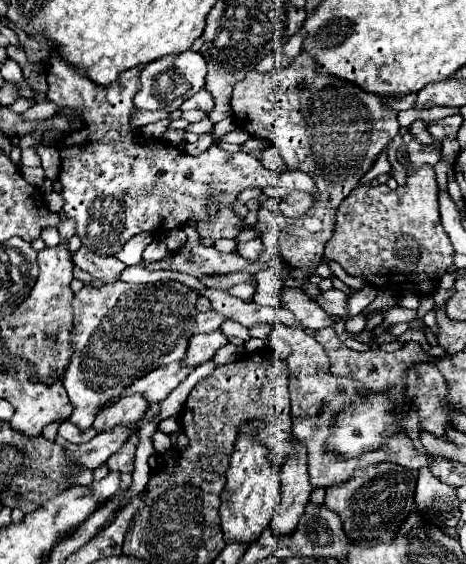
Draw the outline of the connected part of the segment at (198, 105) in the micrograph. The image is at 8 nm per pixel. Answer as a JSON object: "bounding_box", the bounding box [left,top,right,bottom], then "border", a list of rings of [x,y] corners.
{"bounding_box":[182,91,214,113],"border":[[[198,91],[198,95],[186,99],[186,103],[182,103],[182,111],[188,111],[188,109],[200,109],[204,113],[210,113],[214,107],[214,99],[210,99],[210,95],[206,95],[206,91]]]}

